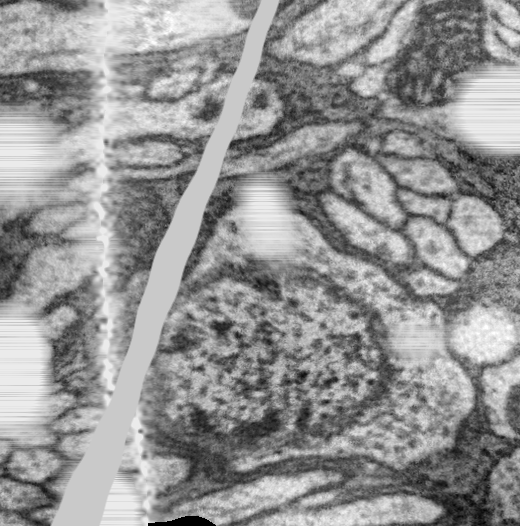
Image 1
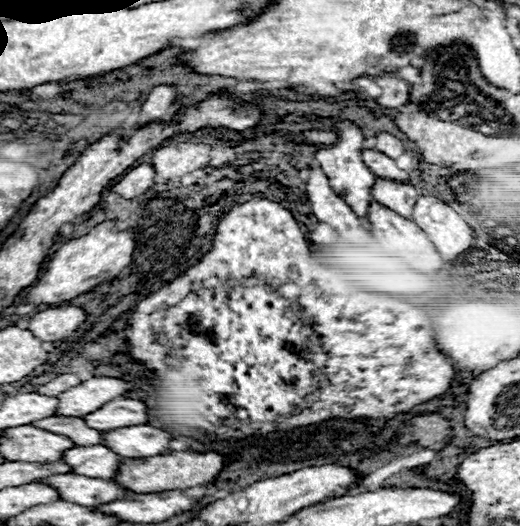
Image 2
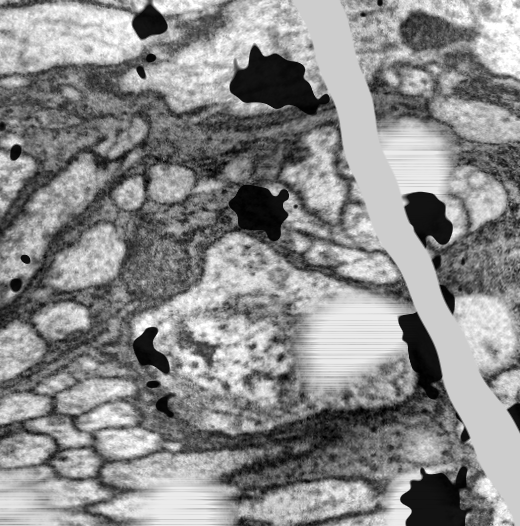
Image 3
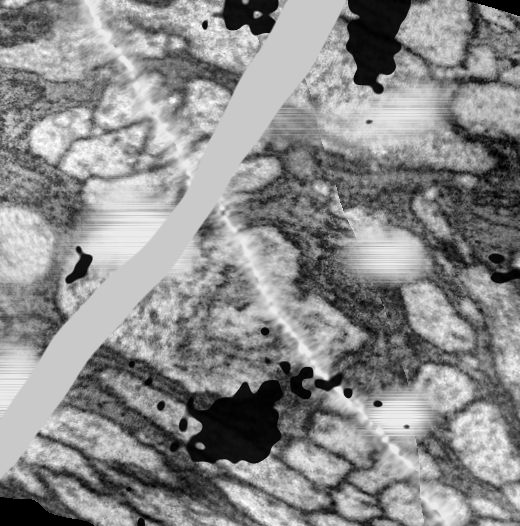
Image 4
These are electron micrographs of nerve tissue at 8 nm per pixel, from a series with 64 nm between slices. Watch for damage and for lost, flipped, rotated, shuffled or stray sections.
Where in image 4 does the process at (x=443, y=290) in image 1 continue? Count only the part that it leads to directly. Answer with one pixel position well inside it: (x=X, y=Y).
(x=154, y=190)

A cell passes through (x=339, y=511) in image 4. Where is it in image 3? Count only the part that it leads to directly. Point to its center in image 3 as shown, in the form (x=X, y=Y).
(x=73, y=463)

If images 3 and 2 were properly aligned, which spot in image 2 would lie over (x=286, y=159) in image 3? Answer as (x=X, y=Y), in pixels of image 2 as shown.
(x=318, y=139)

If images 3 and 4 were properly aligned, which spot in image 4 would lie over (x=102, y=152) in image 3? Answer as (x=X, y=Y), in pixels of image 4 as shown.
(x=450, y=226)

